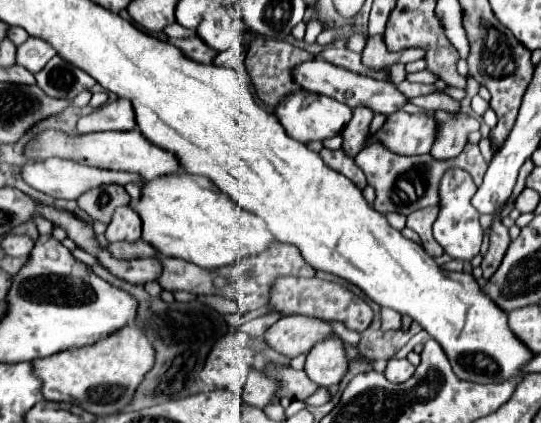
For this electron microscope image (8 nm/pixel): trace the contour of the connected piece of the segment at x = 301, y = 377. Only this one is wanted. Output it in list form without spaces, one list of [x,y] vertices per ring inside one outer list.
[[[267,363],[263,375],[271,381],[277,383],[277,391],[273,399],[307,399],[311,397],[319,385],[315,385],[305,371],[297,371],[291,365],[277,365],[277,363]]]

